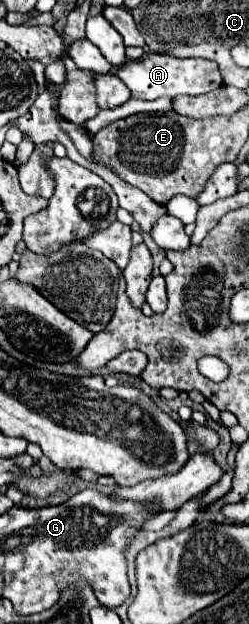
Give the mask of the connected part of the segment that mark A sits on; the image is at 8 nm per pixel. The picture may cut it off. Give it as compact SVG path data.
M148 53L140 61L124 61L114 73L130 89L132 97L154 101L158 97L176 97L176 95L204 95L222 85L218 63L202 57L172 57L166 53Z

